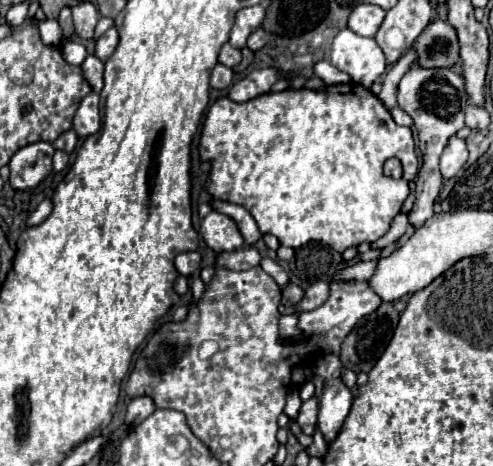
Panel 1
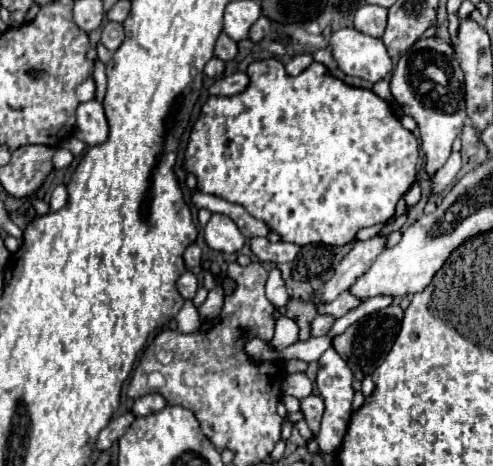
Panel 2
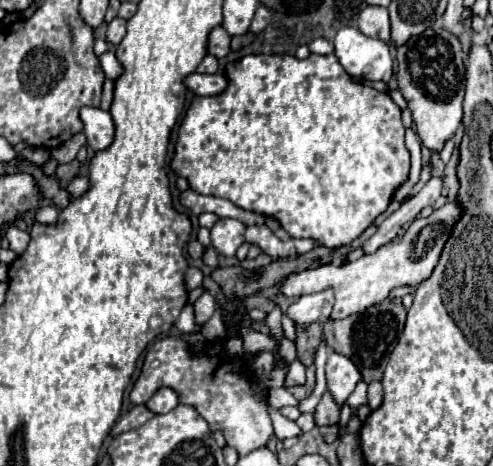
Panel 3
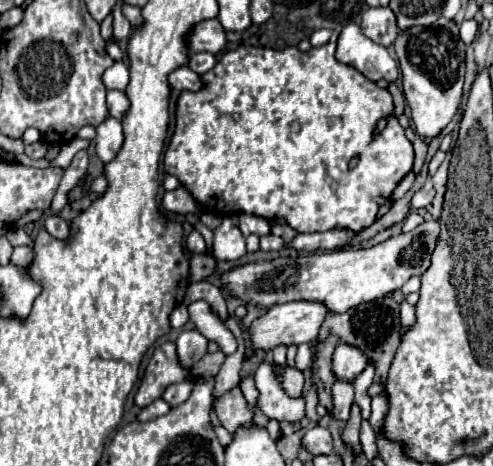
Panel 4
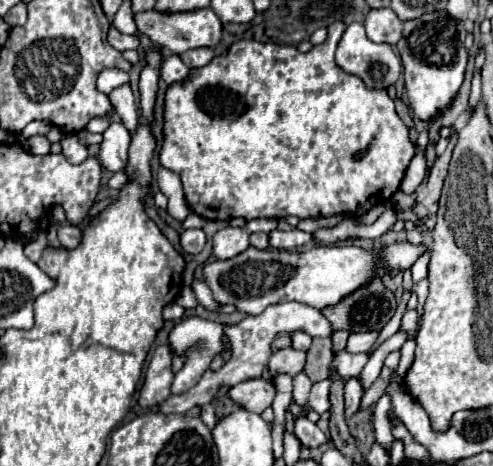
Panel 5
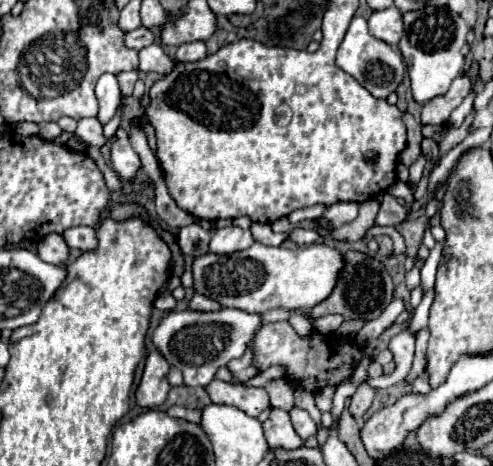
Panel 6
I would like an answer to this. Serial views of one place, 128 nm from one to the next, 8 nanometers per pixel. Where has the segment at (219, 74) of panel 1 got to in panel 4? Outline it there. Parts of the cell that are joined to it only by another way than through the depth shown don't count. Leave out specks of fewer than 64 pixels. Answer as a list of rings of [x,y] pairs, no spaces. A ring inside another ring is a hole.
[[[196,52],[196,54],[190,54],[190,58],[188,58],[188,68],[198,74],[212,70],[214,64],[216,64],[216,56],[210,52]]]

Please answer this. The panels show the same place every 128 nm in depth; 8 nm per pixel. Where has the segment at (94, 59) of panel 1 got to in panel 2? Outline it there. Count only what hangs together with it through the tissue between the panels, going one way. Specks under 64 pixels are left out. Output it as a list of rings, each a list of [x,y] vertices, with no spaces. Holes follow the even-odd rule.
[[[96,60],[96,66],[94,66],[94,82],[96,82],[96,100],[102,102],[106,96],[108,78],[106,78],[106,66],[100,60]]]

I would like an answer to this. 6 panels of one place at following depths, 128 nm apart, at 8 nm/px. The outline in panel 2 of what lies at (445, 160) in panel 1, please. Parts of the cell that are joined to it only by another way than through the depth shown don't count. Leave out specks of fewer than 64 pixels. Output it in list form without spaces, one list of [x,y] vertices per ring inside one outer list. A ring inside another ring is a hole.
[[[452,152],[450,158],[448,158],[448,162],[446,162],[446,164],[432,176],[432,180],[430,180],[430,182],[432,182],[432,186],[430,186],[430,196],[436,198],[440,192],[444,192],[444,188],[454,182],[458,170],[460,170],[460,152]]]

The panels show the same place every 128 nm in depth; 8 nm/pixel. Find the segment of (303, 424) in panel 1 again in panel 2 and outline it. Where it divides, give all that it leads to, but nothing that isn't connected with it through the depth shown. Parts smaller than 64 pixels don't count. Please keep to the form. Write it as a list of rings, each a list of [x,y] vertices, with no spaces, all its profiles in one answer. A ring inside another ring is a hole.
[[[308,396],[308,398],[302,398],[300,404],[302,404],[302,412],[304,412],[308,426],[312,434],[316,436],[320,430],[320,420],[324,416],[324,400],[320,396]]]

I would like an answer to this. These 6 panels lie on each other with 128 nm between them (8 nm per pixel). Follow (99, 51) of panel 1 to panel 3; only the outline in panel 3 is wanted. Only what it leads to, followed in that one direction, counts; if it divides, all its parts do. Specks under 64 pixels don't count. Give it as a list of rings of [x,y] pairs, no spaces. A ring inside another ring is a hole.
[[[114,18],[110,24],[108,24],[108,32],[106,32],[106,40],[110,44],[118,44],[126,34],[126,20],[124,18]]]

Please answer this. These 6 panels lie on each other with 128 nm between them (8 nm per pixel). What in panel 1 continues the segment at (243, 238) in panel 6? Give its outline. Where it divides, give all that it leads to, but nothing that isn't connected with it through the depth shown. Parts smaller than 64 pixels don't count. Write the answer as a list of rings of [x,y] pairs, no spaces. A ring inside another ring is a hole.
[[[212,210],[200,226],[200,234],[204,242],[214,250],[214,252],[232,252],[242,248],[244,240],[234,224],[234,220],[226,214],[220,214]]]

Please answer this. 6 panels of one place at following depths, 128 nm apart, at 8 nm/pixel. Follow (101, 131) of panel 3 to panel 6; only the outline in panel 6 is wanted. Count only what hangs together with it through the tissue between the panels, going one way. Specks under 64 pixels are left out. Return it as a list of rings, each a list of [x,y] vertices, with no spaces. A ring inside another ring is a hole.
[[[118,128],[116,136],[118,136],[118,140],[110,144],[110,164],[126,182],[134,182],[138,176],[138,170],[140,170],[140,158],[136,156],[134,148],[130,146],[126,130]]]

